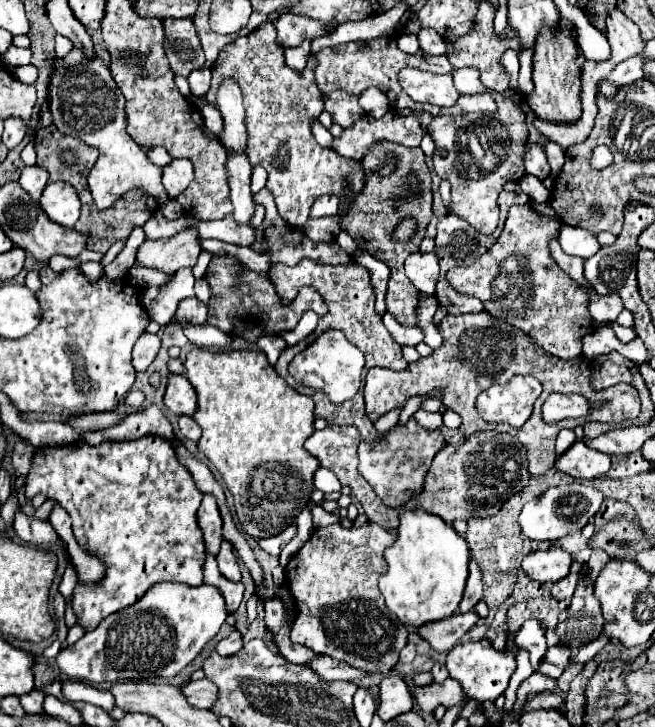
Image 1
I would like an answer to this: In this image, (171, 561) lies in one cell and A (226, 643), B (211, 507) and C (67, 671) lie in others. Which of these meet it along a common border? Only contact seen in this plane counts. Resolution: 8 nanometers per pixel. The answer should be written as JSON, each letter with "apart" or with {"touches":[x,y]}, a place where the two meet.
{"A":"apart","B":{"touches":[199,524]},"C":{"touches":[143,596]}}

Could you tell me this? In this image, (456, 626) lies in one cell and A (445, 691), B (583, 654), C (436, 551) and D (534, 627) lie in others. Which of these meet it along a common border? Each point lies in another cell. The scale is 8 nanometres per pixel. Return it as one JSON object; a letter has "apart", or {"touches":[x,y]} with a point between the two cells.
{"A":"apart","B":"apart","C":{"touches":[436,621]},"D":"apart"}

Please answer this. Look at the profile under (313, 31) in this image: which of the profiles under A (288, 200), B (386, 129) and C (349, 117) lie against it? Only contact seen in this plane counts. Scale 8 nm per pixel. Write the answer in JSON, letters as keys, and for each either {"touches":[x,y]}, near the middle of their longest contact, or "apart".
{"A":{"touches":[276,36]},"B":"apart","C":"apart"}

